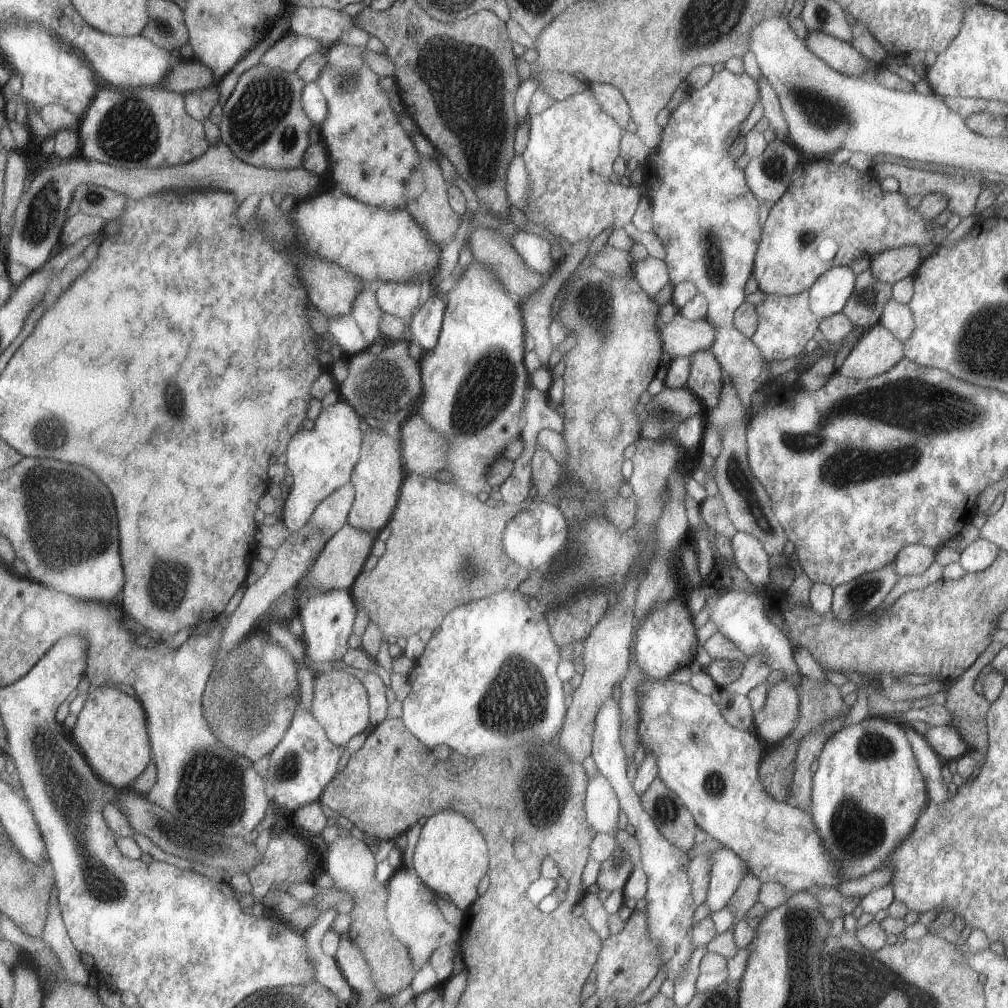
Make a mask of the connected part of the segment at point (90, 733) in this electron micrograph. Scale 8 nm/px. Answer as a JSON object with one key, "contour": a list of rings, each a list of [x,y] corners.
{"contour":[[[114,684],[102,685],[90,694],[71,737],[89,758],[97,774],[120,791],[135,789],[136,780],[155,760],[145,704],[139,696],[130,696]]]}

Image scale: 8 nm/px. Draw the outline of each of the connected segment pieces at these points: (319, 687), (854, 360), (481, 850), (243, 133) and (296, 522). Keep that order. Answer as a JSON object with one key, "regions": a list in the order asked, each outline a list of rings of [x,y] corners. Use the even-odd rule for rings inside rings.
{"regions":[[[[334,665],[332,668],[320,670],[316,682],[313,713],[325,725],[330,738],[337,745],[344,748],[354,736],[372,729],[369,689],[358,676],[354,676],[350,669],[344,665]]],[[[879,322],[858,339],[836,372],[854,379],[874,378],[905,356],[902,342]]],[[[445,810],[428,819],[423,826],[413,864],[418,874],[431,889],[436,893],[449,894],[463,917],[481,897],[478,894],[478,888],[480,888],[480,882],[486,878],[486,875],[489,875],[491,858],[491,842],[487,840],[482,829],[478,828],[478,824],[458,810]]],[[[261,62],[246,71],[224,106],[224,117],[220,123],[226,141],[236,154],[258,167],[269,169],[299,169],[304,167],[306,154],[312,144],[312,128],[316,126],[306,112],[304,92],[307,82],[298,71],[274,70]]],[[[341,398],[334,406],[323,408],[312,430],[302,430],[286,453],[293,473],[293,485],[284,506],[284,521],[294,532],[304,530],[318,506],[334,492],[353,481],[356,466],[361,462],[365,440],[361,414],[350,401]]]]}

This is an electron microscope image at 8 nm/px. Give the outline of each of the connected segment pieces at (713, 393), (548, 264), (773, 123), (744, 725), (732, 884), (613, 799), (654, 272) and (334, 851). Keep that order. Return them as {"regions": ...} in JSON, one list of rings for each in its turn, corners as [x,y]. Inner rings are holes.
{"regions":[[[[711,349],[690,356],[690,376],[686,386],[701,400],[705,411],[718,404],[722,390],[722,366]]],[[[500,231],[500,234],[512,238],[514,248],[524,256],[526,262],[534,270],[541,272],[544,276],[551,277],[560,266],[561,262],[554,260],[554,254],[552,254],[556,239],[549,234],[545,232],[533,234],[526,231],[520,231],[512,235]]],[[[763,75],[758,80],[757,85],[759,86],[760,100],[764,106],[763,116],[768,118],[770,127],[774,128],[776,138],[783,141],[789,141],[788,123],[786,122],[784,111],[782,110],[774,87],[766,80],[766,76]]],[[[725,688],[719,690],[718,706],[724,720],[740,730],[749,732],[755,722],[750,699],[747,695],[732,694]]],[[[721,846],[710,853],[710,882],[706,906],[713,912],[726,907],[738,884],[750,874],[746,862],[730,849]]],[[[598,774],[590,778],[589,791],[584,800],[584,812],[588,824],[596,834],[612,834],[617,832],[618,810],[621,806],[614,788],[608,778]]],[[[651,255],[635,262],[633,273],[636,275],[638,284],[641,284],[651,297],[671,282],[667,264]]],[[[353,835],[338,837],[329,846],[325,870],[335,879],[342,891],[348,891],[356,898],[356,908],[351,912],[352,926],[349,929],[352,940],[364,950],[372,968],[378,988],[385,998],[398,996],[412,982],[419,978],[414,968],[410,947],[394,932],[389,914],[390,889],[388,883],[378,880],[378,859],[371,846]]]]}

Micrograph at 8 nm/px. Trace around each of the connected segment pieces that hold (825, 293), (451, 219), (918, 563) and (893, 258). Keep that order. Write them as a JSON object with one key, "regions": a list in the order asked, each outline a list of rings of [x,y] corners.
{"regions":[[[[850,267],[830,268],[808,290],[810,310],[819,320],[842,313],[855,282],[856,275]]],[[[422,156],[426,172],[426,192],[414,200],[407,208],[408,212],[426,228],[430,238],[438,248],[443,249],[448,240],[452,240],[462,224],[463,213],[458,214],[451,203],[451,187],[444,176],[440,159]]],[[[921,544],[901,548],[893,562],[896,574],[903,577],[926,572],[936,560],[934,552],[936,552],[934,548]]],[[[901,246],[885,250],[872,260],[870,270],[876,280],[886,284],[896,284],[900,279],[912,276],[920,266],[921,250],[916,246]]]]}

